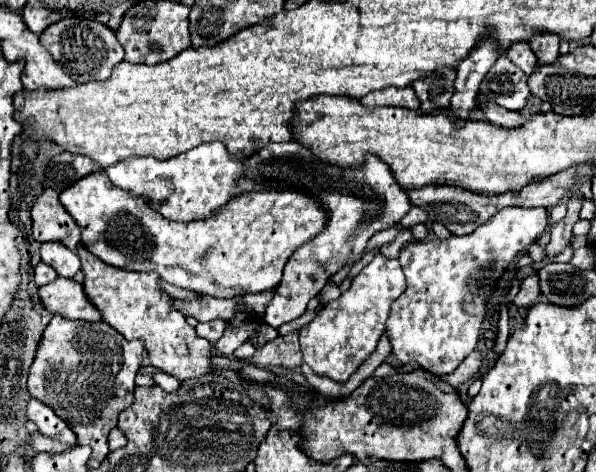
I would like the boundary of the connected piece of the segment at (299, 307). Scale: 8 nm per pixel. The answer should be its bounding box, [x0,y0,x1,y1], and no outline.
[237,140,411,328]

